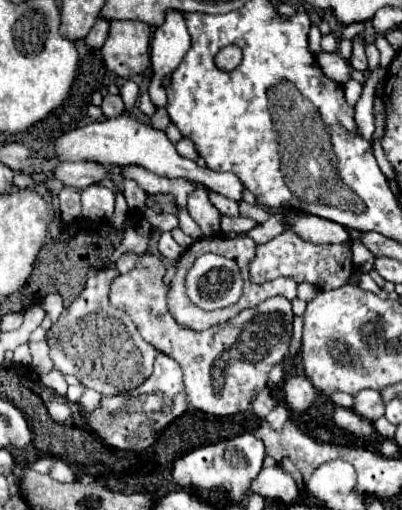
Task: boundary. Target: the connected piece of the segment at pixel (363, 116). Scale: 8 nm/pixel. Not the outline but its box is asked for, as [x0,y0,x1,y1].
[354,68,384,142]

